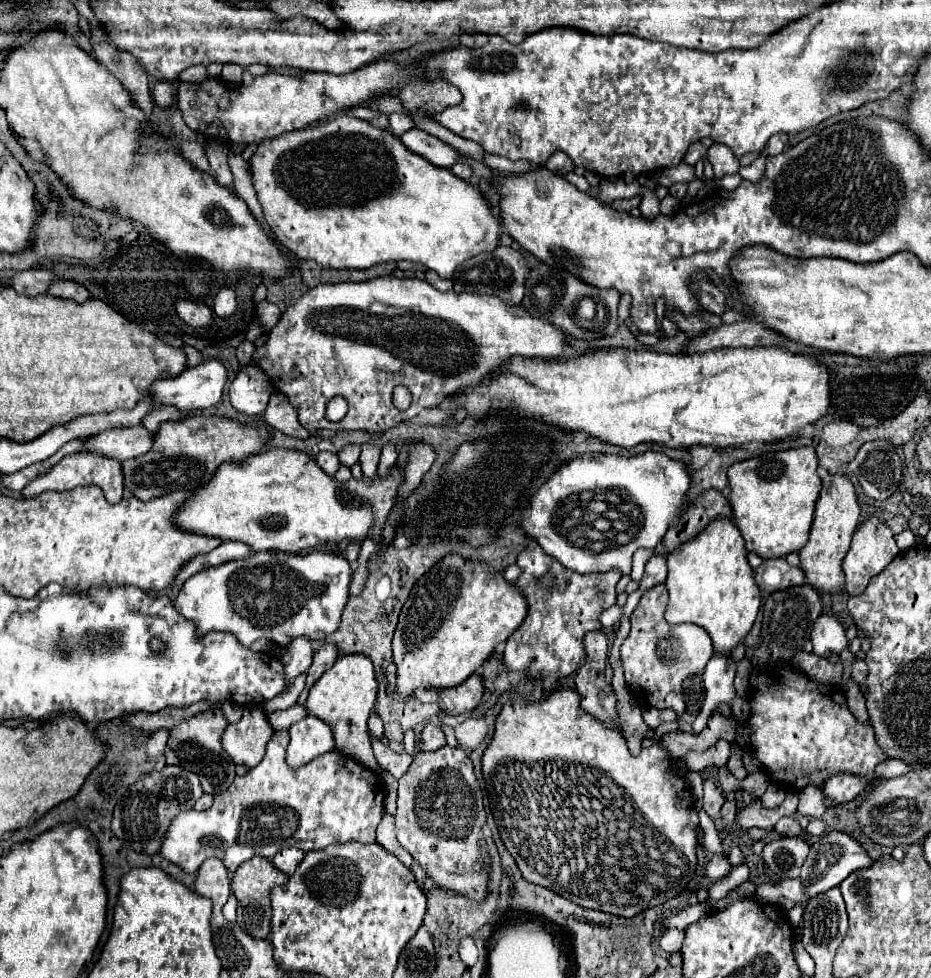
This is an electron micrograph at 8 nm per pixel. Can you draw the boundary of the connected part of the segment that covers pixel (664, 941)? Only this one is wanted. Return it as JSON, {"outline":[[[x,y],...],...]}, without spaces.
{"outline":[[[669,928],[663,938],[661,938],[661,948],[667,952],[667,954],[673,954],[673,952],[679,952],[681,950],[681,944],[683,944],[683,930],[679,928]]]}

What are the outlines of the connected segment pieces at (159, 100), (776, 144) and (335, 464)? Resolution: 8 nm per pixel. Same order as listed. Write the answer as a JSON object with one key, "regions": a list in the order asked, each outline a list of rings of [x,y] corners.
{"regions":[[[[155,82],[153,86],[153,100],[159,108],[169,108],[173,106],[173,98],[175,98],[175,84],[173,82]]],[[[783,132],[773,134],[773,136],[767,140],[767,144],[765,144],[765,148],[761,150],[761,154],[763,154],[763,156],[775,156],[775,154],[779,154],[779,152],[785,150],[787,142],[789,142],[789,136],[787,136],[787,134],[783,134]]],[[[319,452],[319,454],[315,456],[315,462],[317,462],[319,468],[321,468],[325,474],[329,474],[329,476],[335,476],[335,472],[337,472],[337,468],[339,468],[339,458],[337,458],[337,454],[333,454],[333,452]]]]}

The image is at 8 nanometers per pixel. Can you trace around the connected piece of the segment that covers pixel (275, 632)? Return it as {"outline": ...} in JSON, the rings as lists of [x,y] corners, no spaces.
{"outline":[[[311,550],[307,554],[283,554],[283,552],[255,552],[255,554],[249,554],[247,558],[243,560],[233,560],[233,562],[225,562],[221,566],[215,566],[215,568],[205,568],[201,572],[197,572],[195,576],[191,576],[177,600],[175,600],[175,608],[187,618],[187,620],[193,620],[193,624],[197,626],[197,634],[209,634],[213,630],[217,632],[229,632],[233,634],[243,646],[251,646],[251,642],[255,642],[257,638],[265,638],[273,644],[279,644],[279,646],[287,646],[293,638],[299,638],[299,636],[305,636],[305,638],[311,638],[311,640],[323,640],[327,634],[333,634],[339,626],[339,620],[341,620],[341,612],[347,604],[347,590],[349,590],[349,582],[351,582],[351,566],[349,562],[345,560],[343,554],[329,554],[327,550]]]}

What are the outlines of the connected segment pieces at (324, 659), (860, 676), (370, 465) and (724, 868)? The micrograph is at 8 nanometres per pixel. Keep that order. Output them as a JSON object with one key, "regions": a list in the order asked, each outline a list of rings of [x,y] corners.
{"regions":[[[[325,644],[319,648],[319,652],[313,656],[313,664],[307,672],[307,684],[305,684],[305,690],[299,694],[299,704],[305,704],[307,700],[307,694],[311,690],[311,686],[321,678],[323,672],[327,672],[337,660],[337,646],[331,646],[331,644]]],[[[855,660],[851,672],[853,672],[851,676],[853,676],[853,680],[855,680],[857,684],[865,684],[865,680],[867,680],[867,666],[865,666],[863,660]]],[[[363,444],[361,448],[361,458],[359,458],[359,464],[361,464],[361,470],[367,478],[373,478],[375,472],[377,472],[377,464],[379,464],[379,454],[381,450],[373,444]]],[[[715,854],[711,858],[711,862],[707,864],[707,876],[715,882],[715,880],[721,880],[723,876],[727,876],[731,870],[731,862],[729,858],[725,858],[723,854]]]]}

